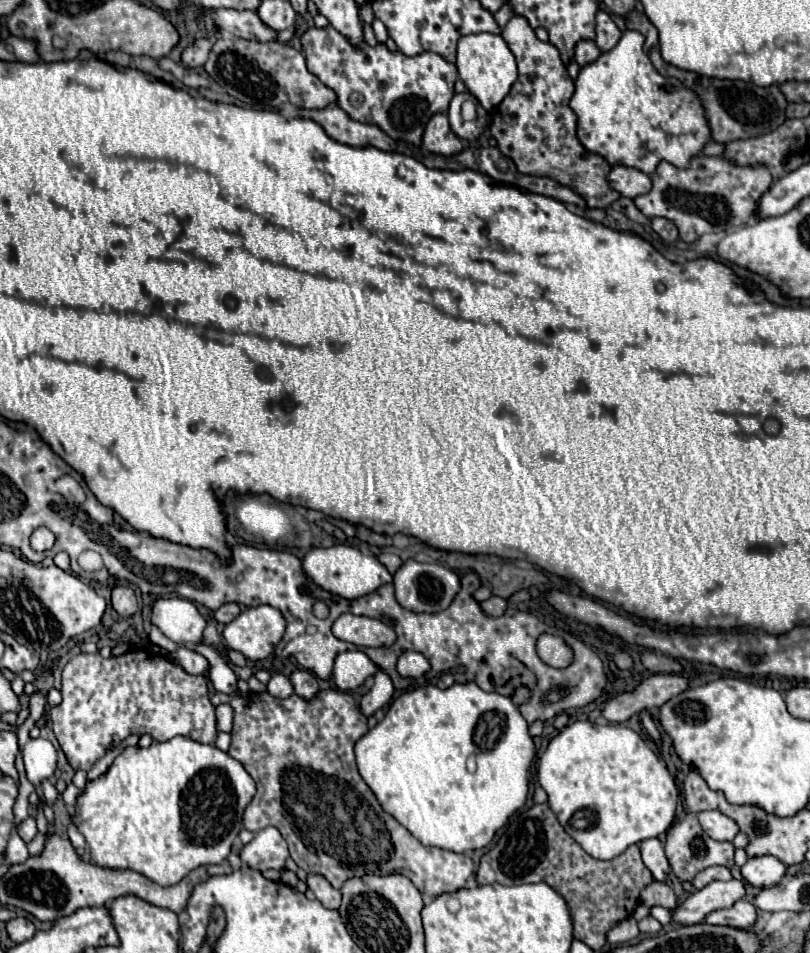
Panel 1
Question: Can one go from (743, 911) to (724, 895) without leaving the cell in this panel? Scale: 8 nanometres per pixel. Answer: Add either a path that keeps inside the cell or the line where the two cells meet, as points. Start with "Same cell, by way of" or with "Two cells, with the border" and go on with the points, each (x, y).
Two cells, with the border (704, 921), (704, 918), (710, 912), (721, 910), (724, 908), (731, 908), (732, 904), (735, 904), (738, 900), (747, 898)

